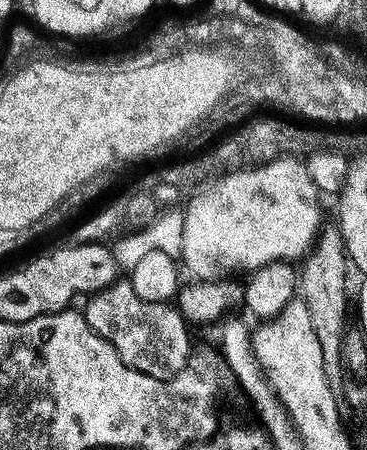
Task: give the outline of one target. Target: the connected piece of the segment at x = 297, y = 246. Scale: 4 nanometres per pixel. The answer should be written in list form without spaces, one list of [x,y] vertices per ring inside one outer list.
[[[283,158],[279,162],[274,162],[268,166],[259,166],[256,170],[244,170],[242,172],[232,172],[227,175],[218,183],[219,186],[216,190],[208,189],[208,194],[200,193],[200,198],[192,197],[190,199],[191,207],[186,207],[185,213],[185,230],[184,230],[184,246],[183,253],[181,255],[181,262],[191,269],[191,278],[201,282],[223,282],[224,280],[234,279],[234,274],[244,274],[244,276],[250,276],[255,273],[256,270],[271,266],[274,262],[289,262],[292,264],[306,259],[307,255],[311,253],[317,239],[320,237],[321,231],[324,229],[325,223],[323,223],[323,206],[319,203],[321,199],[320,190],[313,182],[310,176],[310,172],[307,171],[306,165],[302,161],[294,158]]]

